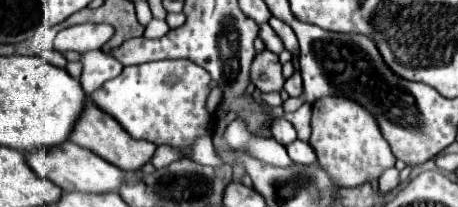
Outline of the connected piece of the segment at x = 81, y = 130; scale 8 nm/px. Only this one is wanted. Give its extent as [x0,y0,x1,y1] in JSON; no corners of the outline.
[72,101,156,171]

